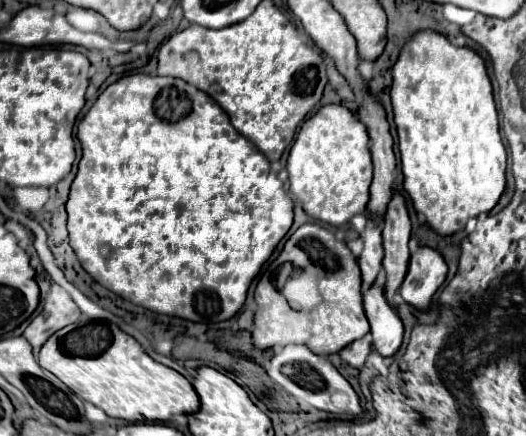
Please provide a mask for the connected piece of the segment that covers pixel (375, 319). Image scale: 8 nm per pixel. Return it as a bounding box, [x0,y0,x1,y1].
[363,286,403,356]

